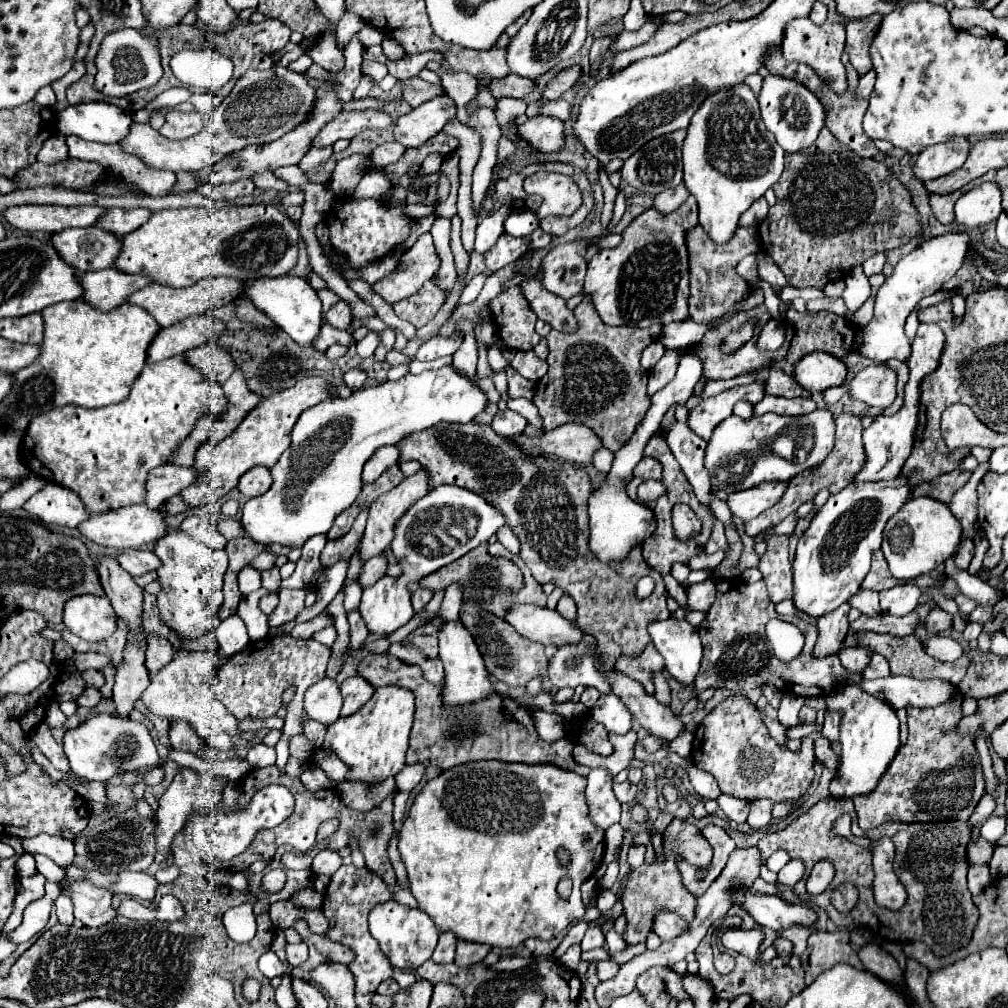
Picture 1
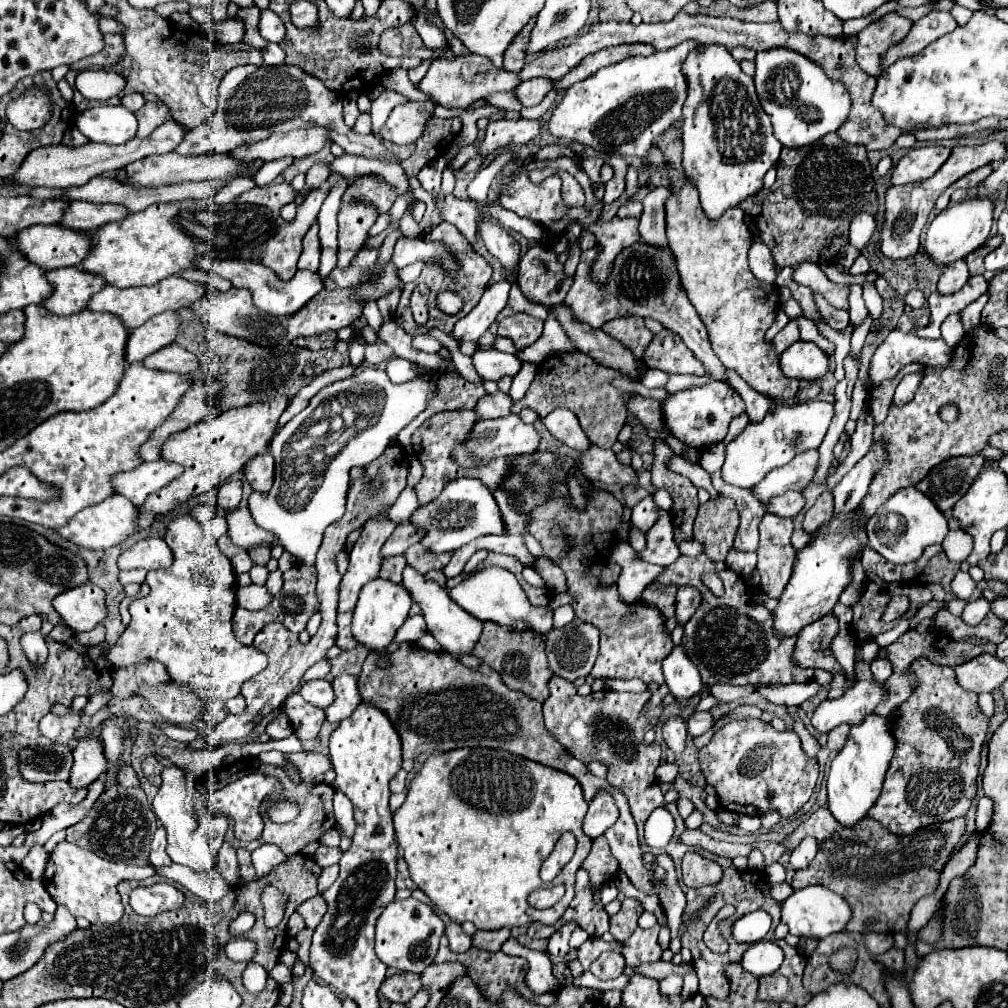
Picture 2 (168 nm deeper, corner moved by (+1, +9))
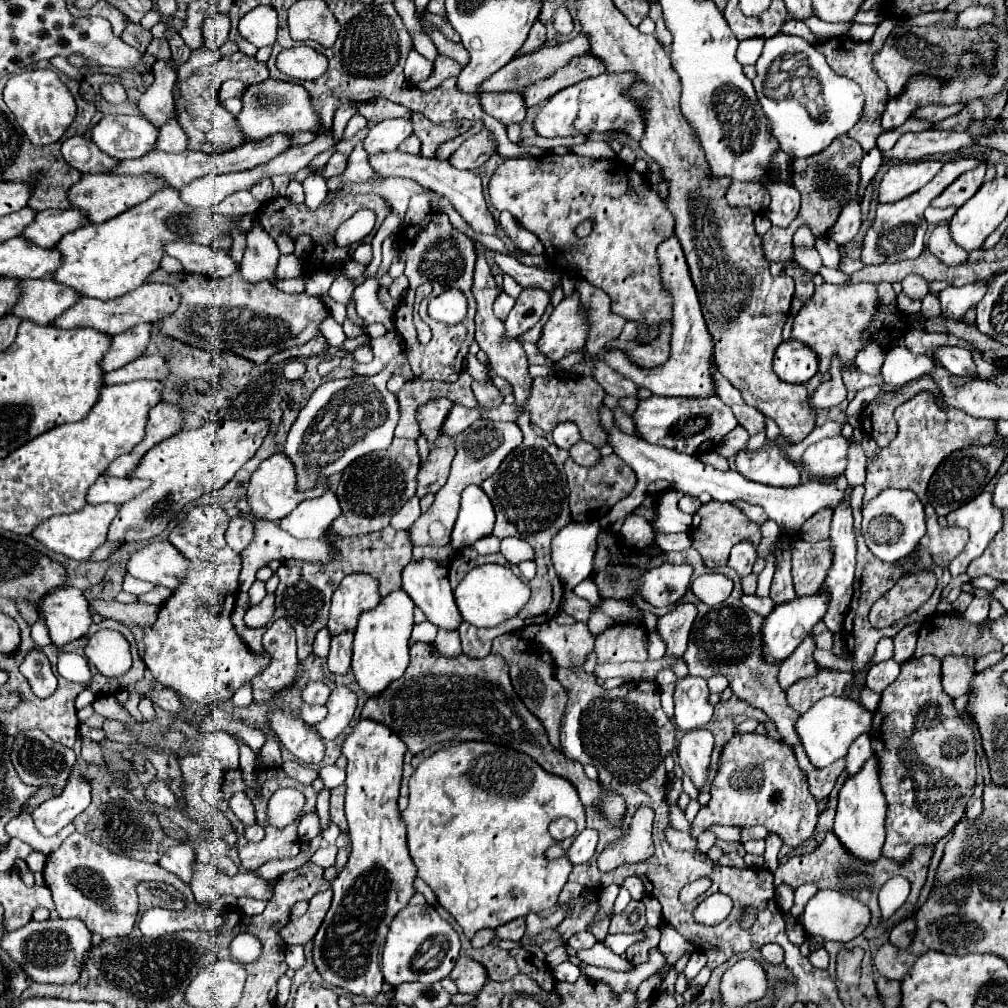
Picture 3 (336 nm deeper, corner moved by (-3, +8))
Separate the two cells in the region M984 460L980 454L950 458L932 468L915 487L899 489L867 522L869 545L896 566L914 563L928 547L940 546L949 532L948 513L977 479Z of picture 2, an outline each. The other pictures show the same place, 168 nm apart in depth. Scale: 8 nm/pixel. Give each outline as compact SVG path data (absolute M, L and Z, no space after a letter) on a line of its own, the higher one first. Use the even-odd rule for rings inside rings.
M977 454L942 461L932 468L915 488L927 495L940 511L950 513L981 473L984 460L982 455Z
M912 486L899 489L896 494L890 496L882 506L878 507L878 510L875 511L874 515L867 522L869 545L893 565L900 566L914 563L920 560L924 550L927 550L928 547L938 547L943 543L944 537L949 532L948 521L948 513L940 511L940 508L927 495L921 493L919 489Z

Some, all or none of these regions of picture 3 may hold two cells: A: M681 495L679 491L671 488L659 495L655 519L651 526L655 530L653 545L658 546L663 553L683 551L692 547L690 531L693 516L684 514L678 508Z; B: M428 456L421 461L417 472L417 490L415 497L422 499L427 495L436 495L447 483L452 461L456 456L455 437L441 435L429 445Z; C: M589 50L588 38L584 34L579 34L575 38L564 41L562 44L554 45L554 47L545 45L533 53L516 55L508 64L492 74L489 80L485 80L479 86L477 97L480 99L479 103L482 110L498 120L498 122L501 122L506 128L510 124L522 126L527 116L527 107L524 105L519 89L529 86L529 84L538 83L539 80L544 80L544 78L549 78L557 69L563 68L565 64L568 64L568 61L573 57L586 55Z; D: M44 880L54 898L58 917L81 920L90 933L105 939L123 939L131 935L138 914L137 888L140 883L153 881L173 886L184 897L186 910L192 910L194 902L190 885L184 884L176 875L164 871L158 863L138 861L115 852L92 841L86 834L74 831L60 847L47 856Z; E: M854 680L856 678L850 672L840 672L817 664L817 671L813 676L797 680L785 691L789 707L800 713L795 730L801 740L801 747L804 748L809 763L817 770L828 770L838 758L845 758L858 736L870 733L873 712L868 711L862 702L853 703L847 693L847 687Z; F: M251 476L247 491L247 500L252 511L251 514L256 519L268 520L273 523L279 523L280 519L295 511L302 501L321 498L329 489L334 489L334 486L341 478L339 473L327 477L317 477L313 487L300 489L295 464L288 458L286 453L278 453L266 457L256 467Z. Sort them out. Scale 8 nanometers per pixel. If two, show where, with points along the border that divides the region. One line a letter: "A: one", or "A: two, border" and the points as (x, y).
A: two, border (655, 532), (672, 532), (689, 532)
B: one
C: two, border (518, 91), (481, 91), (479, 93)
D: one
E: two, border (847, 696), (826, 695), (800, 713)
F: one

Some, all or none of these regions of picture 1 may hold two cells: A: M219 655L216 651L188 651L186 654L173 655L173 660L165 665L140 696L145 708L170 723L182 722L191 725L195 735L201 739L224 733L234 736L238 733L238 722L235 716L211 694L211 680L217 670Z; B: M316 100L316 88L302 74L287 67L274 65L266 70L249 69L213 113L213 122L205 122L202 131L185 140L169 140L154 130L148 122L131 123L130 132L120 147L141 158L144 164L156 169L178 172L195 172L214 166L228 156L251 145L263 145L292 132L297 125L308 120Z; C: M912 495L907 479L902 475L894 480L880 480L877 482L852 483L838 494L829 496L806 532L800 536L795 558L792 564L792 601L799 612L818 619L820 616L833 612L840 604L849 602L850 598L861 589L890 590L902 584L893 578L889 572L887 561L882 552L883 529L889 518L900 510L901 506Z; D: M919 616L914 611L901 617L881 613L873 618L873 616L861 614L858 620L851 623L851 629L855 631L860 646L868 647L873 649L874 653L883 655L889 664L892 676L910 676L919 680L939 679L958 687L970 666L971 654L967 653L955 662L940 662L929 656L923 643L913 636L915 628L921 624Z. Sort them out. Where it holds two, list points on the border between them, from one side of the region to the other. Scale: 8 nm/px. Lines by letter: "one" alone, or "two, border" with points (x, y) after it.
A: one
B: one
C: two, border (880, 549), (877, 549), (872, 554), (870, 567), (862, 579), (862, 588)
D: two, border (855, 632), (863, 630), (889, 633), (896, 636), (912, 635)

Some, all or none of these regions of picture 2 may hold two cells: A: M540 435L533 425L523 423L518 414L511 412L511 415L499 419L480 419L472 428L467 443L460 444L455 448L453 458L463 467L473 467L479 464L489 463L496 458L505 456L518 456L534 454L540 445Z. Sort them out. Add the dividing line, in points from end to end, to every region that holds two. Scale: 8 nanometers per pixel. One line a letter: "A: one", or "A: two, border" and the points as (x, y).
A: one

